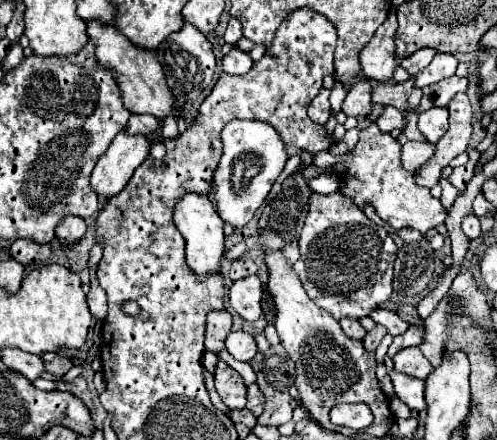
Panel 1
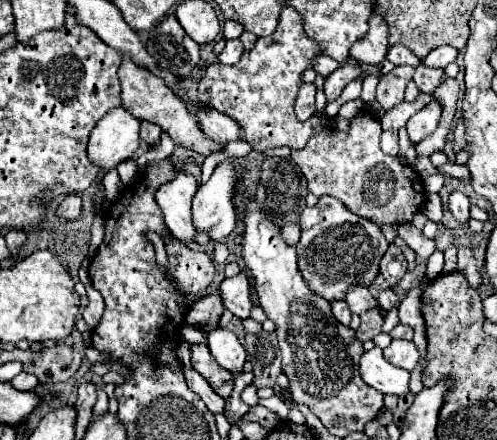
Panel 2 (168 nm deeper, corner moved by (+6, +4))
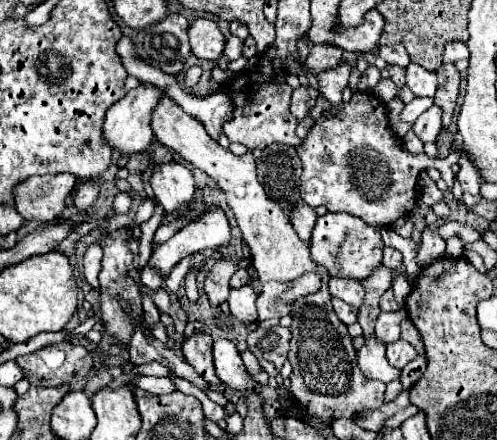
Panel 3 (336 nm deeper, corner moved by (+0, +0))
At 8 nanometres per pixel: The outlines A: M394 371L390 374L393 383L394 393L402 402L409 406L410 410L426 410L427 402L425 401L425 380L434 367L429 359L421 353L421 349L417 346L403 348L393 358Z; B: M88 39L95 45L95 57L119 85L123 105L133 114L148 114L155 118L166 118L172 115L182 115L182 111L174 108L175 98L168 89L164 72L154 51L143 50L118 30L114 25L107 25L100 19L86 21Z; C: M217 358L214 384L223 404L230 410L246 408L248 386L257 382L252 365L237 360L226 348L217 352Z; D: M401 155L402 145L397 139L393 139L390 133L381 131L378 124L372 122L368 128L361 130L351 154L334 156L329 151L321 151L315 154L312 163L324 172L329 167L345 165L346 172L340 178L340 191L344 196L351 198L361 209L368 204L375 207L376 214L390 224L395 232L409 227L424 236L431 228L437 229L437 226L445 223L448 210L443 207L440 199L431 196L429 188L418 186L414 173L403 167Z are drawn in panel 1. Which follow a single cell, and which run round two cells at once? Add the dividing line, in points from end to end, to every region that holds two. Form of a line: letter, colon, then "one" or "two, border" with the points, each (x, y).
A: two, border (394, 371), (419, 377), (423, 381)
B: one
C: two, border (219, 360), (222, 359), (228, 363), (241, 376), (242, 381), (247, 386)
D: one

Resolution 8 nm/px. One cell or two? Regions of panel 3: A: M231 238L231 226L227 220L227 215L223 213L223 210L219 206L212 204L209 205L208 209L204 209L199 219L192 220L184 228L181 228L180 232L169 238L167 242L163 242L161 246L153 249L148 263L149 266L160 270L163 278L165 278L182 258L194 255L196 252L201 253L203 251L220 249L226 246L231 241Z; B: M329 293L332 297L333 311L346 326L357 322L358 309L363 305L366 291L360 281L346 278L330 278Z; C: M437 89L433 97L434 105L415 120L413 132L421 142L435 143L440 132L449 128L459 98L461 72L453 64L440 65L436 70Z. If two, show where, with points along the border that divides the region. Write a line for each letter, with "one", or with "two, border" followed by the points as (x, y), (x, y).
A: one
B: two, border (332, 297), (342, 299), (357, 309)
C: two, border (434, 105), (436, 104), (442, 110), (442, 130)

